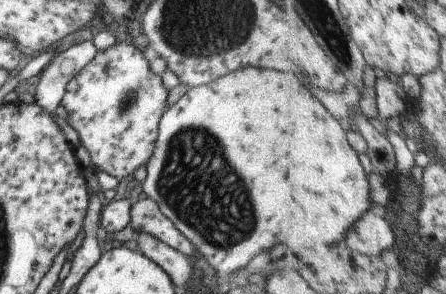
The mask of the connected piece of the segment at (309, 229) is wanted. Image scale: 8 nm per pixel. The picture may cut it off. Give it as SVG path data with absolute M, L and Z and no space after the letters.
M242 69L210 85L206 83L206 85L188 88L176 103L169 106L160 119L158 139L156 139L154 153L148 161L146 179L142 183L143 192L152 201L158 203L158 209L200 251L200 255L204 256L216 274L220 273L222 277L228 277L228 275L234 275L241 267L248 265L258 254L266 250L276 250L278 246L291 244L292 248L308 249L320 243L341 244L348 237L350 229L354 229L366 217L366 213L370 213L370 209L373 209L370 177L360 159L360 153L352 147L346 134L346 129L342 127L340 120L330 113L330 109L320 99L316 99L310 93L310 89L300 81L296 73L288 75L288 73L278 73L270 69Z

